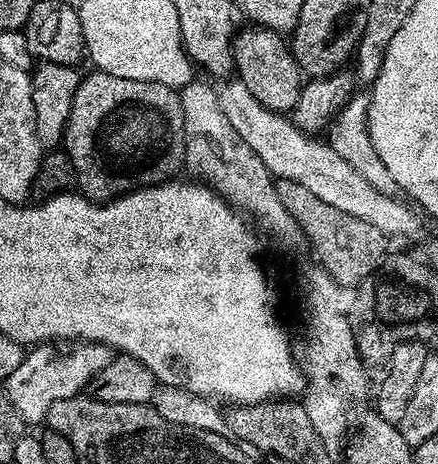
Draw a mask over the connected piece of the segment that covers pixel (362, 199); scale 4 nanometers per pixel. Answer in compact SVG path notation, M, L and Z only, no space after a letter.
M231 80L223 86L219 85L217 92L220 108L224 116L228 116L228 124L232 124L232 128L240 132L240 140L244 140L244 144L248 144L248 148L252 148L252 152L264 160L275 179L296 180L296 184L320 196L324 204L332 204L332 208L340 208L340 212L348 212L348 216L356 216L368 224L376 224L376 228L391 239L407 238L414 242L421 236L419 211L409 210L401 197L372 188L372 184L368 184L368 180L364 180L364 176L360 176L360 172L356 172L348 160L343 160L331 148L329 141L317 142L317 137L295 126L285 113L264 108L264 104L260 104L260 100L256 100L256 96L252 96L242 82Z

